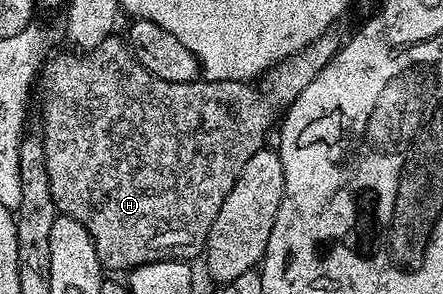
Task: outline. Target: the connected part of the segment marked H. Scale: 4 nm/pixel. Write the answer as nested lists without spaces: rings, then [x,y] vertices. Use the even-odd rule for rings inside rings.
[[[346,21],[333,23],[327,31],[320,33],[320,37],[316,37],[316,41],[312,41],[306,45],[304,49],[300,49],[296,55],[288,57],[284,61],[280,61],[274,67],[270,68],[265,75],[261,76],[260,82],[257,85],[250,81],[239,81],[236,79],[225,79],[224,81],[195,81],[192,83],[173,83],[172,81],[164,81],[160,77],[148,73],[148,69],[144,69],[144,65],[137,63],[137,61],[134,60],[134,55],[130,52],[130,48],[127,47],[125,42],[118,37],[111,37],[104,41],[100,41],[100,45],[96,45],[91,51],[85,53],[58,55],[54,60],[51,58],[49,62],[41,68],[40,78],[37,80],[36,87],[37,90],[38,88],[42,90],[42,131],[40,131],[40,138],[43,143],[44,157],[46,158],[46,169],[48,173],[48,181],[50,182],[50,197],[54,200],[55,208],[57,208],[61,214],[72,217],[76,221],[80,221],[80,225],[84,225],[84,229],[88,229],[88,233],[96,245],[98,259],[102,262],[102,266],[107,272],[122,273],[118,271],[123,271],[123,273],[126,273],[135,267],[144,266],[146,263],[160,262],[162,260],[193,261],[192,259],[196,258],[197,255],[199,258],[199,256],[203,254],[206,245],[206,238],[212,229],[212,221],[216,221],[216,213],[220,213],[220,205],[224,205],[224,197],[228,197],[228,193],[232,193],[232,185],[236,185],[236,181],[240,177],[244,165],[248,165],[248,159],[257,151],[263,150],[265,143],[262,142],[265,141],[266,134],[270,131],[270,126],[272,126],[273,123],[275,126],[276,120],[283,114],[283,112],[285,112],[286,108],[294,104],[296,97],[300,97],[300,93],[304,93],[304,88],[308,86],[308,81],[312,81],[312,77],[316,77],[316,73],[320,73],[320,69],[324,69],[324,65],[328,65],[328,61],[332,61],[332,57],[342,47],[342,44],[346,42],[351,31],[352,27],[349,27],[349,25],[346,24]]]

